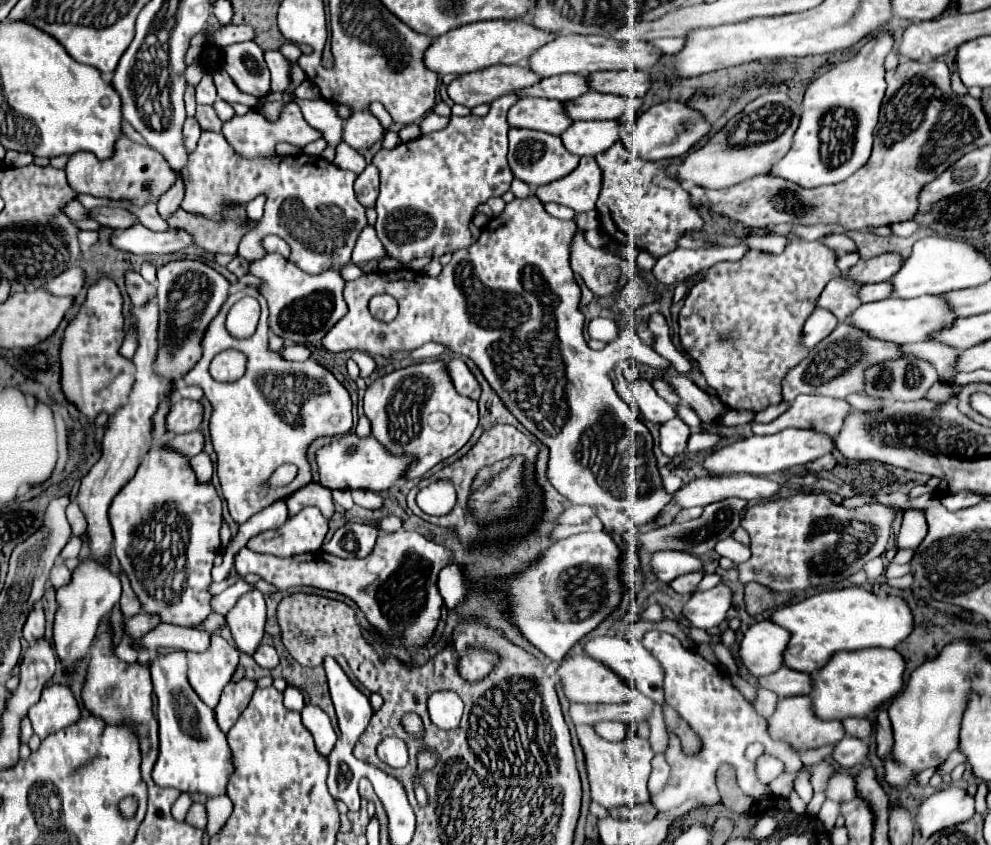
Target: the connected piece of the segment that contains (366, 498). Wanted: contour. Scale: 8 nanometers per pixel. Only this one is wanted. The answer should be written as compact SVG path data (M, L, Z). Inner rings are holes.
M353 489L351 493L353 493L355 505L359 505L359 507L365 507L365 509L381 509L383 507L383 497L379 493L361 491L361 489Z

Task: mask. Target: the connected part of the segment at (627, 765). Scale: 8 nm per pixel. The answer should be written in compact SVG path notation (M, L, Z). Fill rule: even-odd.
M577 725L577 735L579 743L585 751L587 759L587 773L589 773L589 783L591 783L591 799L603 805L605 809L613 807L631 807L635 803L647 803L649 801L649 791L647 787L649 775L651 775L651 760L654 752L647 739L642 739L638 735L625 737L623 743L611 743L599 737L593 725Z

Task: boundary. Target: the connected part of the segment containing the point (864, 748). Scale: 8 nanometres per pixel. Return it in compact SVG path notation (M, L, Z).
M845 737L835 745L833 759L841 767L853 767L857 763L865 763L867 761L867 753L869 753L869 745L865 741L855 739L855 737Z

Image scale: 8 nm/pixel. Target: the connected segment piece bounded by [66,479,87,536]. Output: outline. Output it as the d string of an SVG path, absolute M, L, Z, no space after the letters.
M78 479L75 482L72 488L70 503L66 509L66 516L71 525L72 533L74 536L82 536L87 528L85 516L83 515L83 513L79 509L78 504L75 501L76 493L79 489L80 483L81 483L80 479Z

